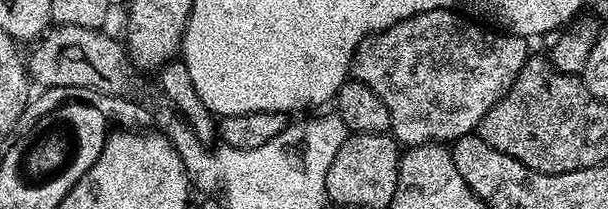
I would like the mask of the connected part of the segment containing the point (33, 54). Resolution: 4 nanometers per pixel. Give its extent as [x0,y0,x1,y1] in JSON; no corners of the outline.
[28,26,136,95]

